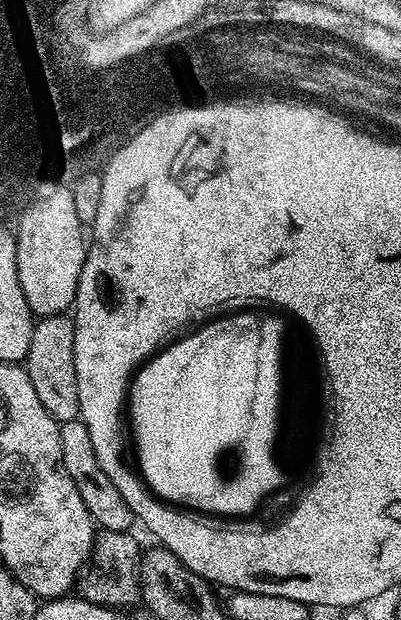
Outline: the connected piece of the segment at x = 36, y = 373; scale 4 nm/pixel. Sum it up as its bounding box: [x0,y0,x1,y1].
[26,314,81,424]

